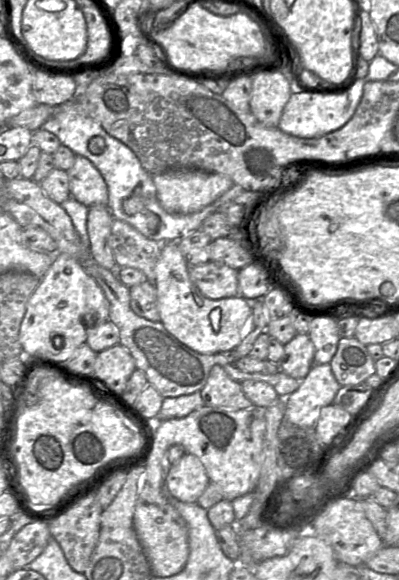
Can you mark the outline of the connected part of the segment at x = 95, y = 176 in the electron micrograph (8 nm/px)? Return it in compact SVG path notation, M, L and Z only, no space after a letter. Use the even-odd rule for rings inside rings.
M76 155L74 165L67 172L70 194L75 200L87 207L107 205L108 187L100 171L89 159Z

